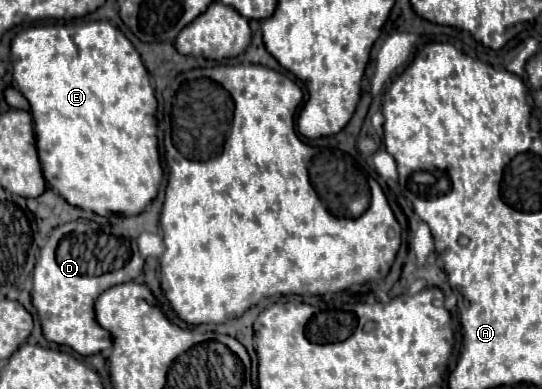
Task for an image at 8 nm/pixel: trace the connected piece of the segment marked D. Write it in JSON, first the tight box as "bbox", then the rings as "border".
{"bbox":[33,219,145,355],"border":[[[77,219],[53,231],[33,275],[33,305],[37,307],[43,335],[57,345],[69,345],[79,355],[93,355],[113,347],[109,331],[95,321],[95,299],[113,285],[135,281],[145,259],[129,233],[117,231],[111,223]]]}

